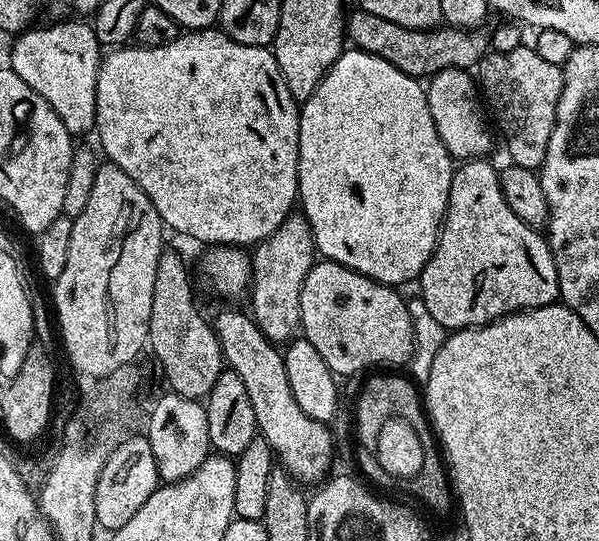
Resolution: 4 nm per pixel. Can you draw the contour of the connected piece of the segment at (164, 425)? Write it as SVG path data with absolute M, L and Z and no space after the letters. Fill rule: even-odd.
M166 392L151 408L144 436L152 444L152 456L156 456L158 476L163 483L184 480L196 472L196 468L200 468L200 464L204 464L204 460L212 453L206 407L197 398Z

